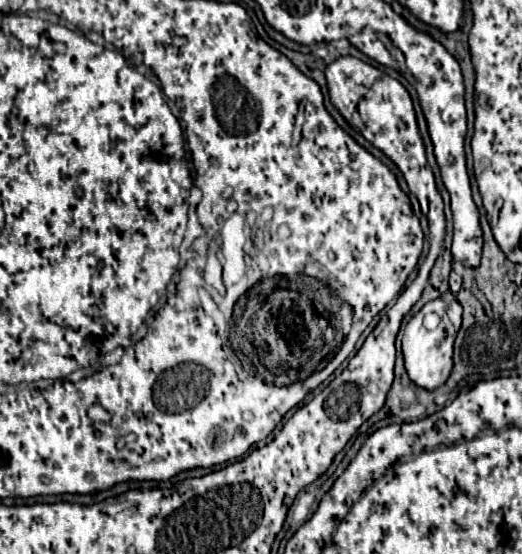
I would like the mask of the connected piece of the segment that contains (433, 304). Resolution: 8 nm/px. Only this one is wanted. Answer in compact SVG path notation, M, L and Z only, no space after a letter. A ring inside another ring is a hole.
M453 295L451 301L433 299L425 303L423 309L407 323L403 335L403 357L405 357L405 369L413 383L431 391L449 379L449 373L453 369L453 341L457 337L457 331L461 329L461 319L463 319L463 305ZM429 313L439 315L439 325L435 329L427 329L423 325L425 315Z

